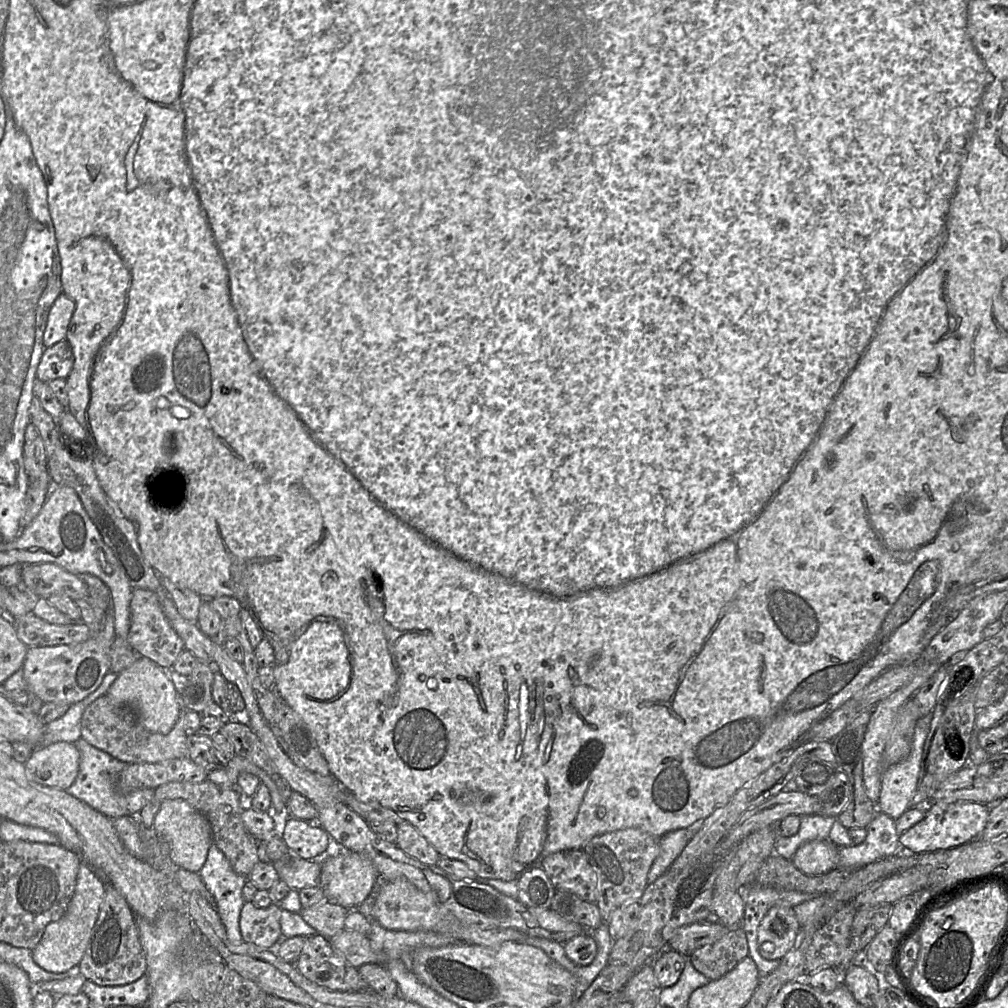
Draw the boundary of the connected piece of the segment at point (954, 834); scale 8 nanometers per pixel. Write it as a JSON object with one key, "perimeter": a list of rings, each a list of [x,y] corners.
{"perimeter":[[[930,802],[923,820],[900,834],[900,848],[914,854],[935,852],[977,839],[986,826],[991,806],[974,802]]]}

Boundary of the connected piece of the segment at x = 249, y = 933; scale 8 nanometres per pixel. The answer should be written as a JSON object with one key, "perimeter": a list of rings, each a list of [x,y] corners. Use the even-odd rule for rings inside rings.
{"perimeter":[[[251,901],[245,902],[239,921],[243,941],[264,949],[274,949],[283,939],[281,912],[279,903],[273,902],[266,908],[257,908]]]}

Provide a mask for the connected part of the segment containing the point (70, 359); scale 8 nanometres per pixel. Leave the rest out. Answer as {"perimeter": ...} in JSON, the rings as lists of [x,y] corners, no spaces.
{"perimeter":[[[66,339],[44,348],[36,370],[36,379],[48,383],[51,380],[67,379],[74,364],[74,356]]]}

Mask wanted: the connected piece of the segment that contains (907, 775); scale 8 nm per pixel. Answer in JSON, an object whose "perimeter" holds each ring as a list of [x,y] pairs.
{"perimeter":[[[931,715],[917,721],[909,756],[887,767],[882,774],[877,808],[894,820],[912,806],[912,799],[919,785],[922,753],[930,723]]]}

